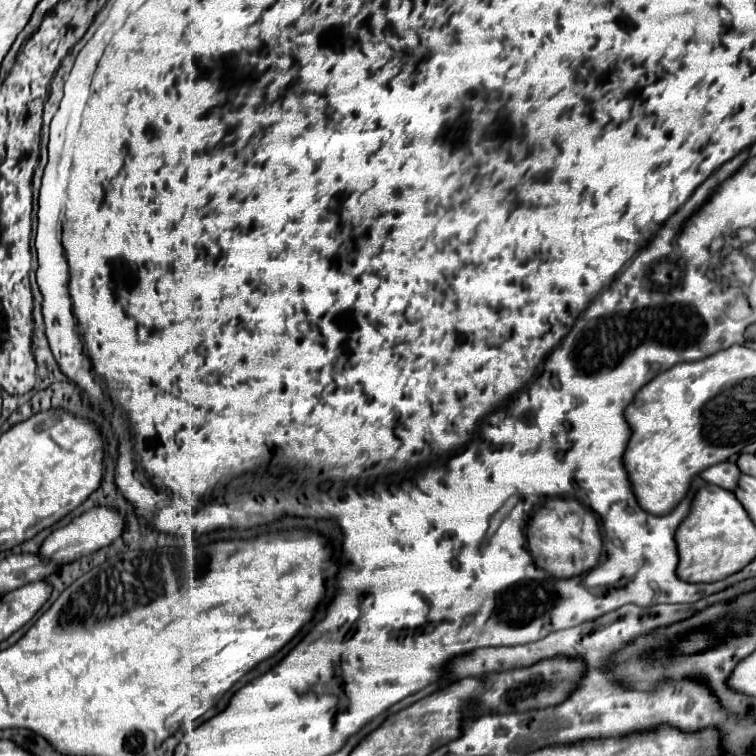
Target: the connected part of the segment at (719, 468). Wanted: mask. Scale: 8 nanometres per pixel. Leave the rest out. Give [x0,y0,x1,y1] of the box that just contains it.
[699,462,741,490]

